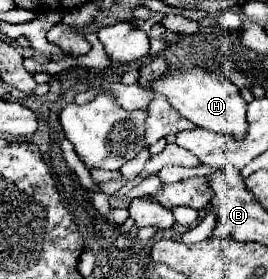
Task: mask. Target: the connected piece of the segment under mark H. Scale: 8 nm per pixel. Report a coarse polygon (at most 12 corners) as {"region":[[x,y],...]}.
{"region":[[181,64],[153,92],[195,126],[247,134],[247,102],[221,74]]}

